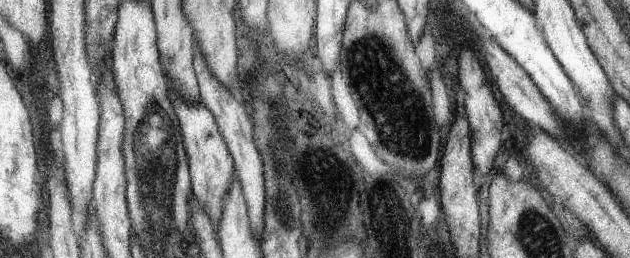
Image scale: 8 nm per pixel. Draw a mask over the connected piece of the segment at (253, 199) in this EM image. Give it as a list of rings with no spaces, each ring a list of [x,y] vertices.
[[[195,44],[195,69],[199,77],[202,104],[207,106],[213,112],[213,115],[216,116],[222,135],[228,142],[228,148],[231,151],[232,158],[235,160],[236,178],[239,178],[242,183],[252,228],[259,240],[259,234],[264,230],[264,216],[267,212],[265,210],[265,180],[263,180],[263,162],[261,162],[259,150],[255,148],[255,142],[253,142],[251,118],[245,112],[245,108],[227,92],[227,86],[213,74],[208,60],[205,59],[204,52],[199,50],[199,44]]]

